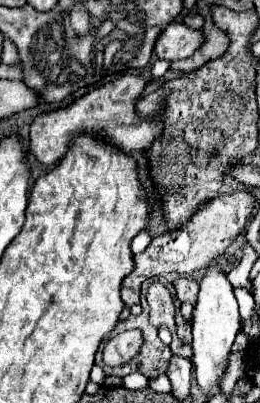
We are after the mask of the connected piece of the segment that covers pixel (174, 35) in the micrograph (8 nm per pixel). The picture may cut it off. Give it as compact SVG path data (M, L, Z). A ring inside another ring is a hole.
M182 21L170 23L156 41L156 55L166 61L186 59L204 43L200 29L190 29Z

